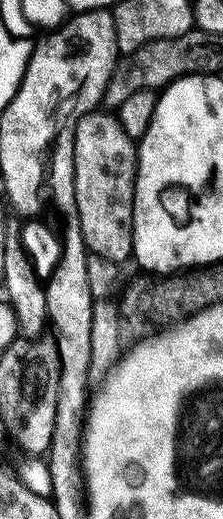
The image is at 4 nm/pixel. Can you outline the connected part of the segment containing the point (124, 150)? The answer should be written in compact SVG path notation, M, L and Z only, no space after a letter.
M101 113L84 114L75 123L75 210L84 246L117 263L133 253L133 215L137 145L122 125L103 121Z

